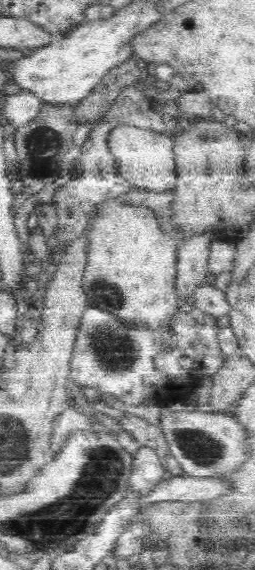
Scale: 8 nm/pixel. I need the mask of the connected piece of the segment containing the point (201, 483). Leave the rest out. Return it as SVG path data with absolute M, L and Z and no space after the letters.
M192 476L171 477L155 483L147 493L131 493L123 500L133 500L139 507L170 501L205 501L225 493L225 482Z

